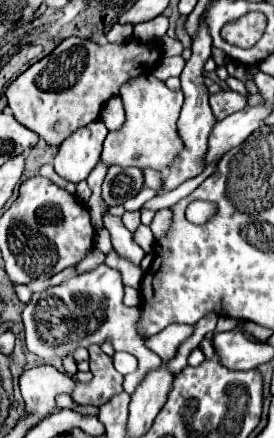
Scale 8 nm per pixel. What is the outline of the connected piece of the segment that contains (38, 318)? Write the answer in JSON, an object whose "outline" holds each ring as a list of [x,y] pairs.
{"outline":[[[105,263],[95,269],[75,275],[61,285],[51,285],[41,293],[35,293],[23,311],[25,323],[25,345],[27,351],[41,359],[53,355],[69,355],[77,347],[89,347],[93,343],[101,345],[107,339],[113,341],[117,351],[133,353],[139,359],[139,369],[124,377],[125,393],[133,395],[147,373],[161,367],[161,359],[145,347],[145,337],[137,331],[137,319],[141,315],[139,307],[125,307],[123,303],[123,283],[117,269]]]}

